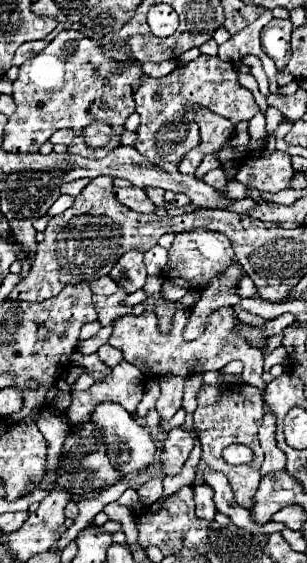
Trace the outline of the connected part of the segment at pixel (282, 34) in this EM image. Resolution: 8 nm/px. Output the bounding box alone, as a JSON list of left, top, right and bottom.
[261,20,291,72]

